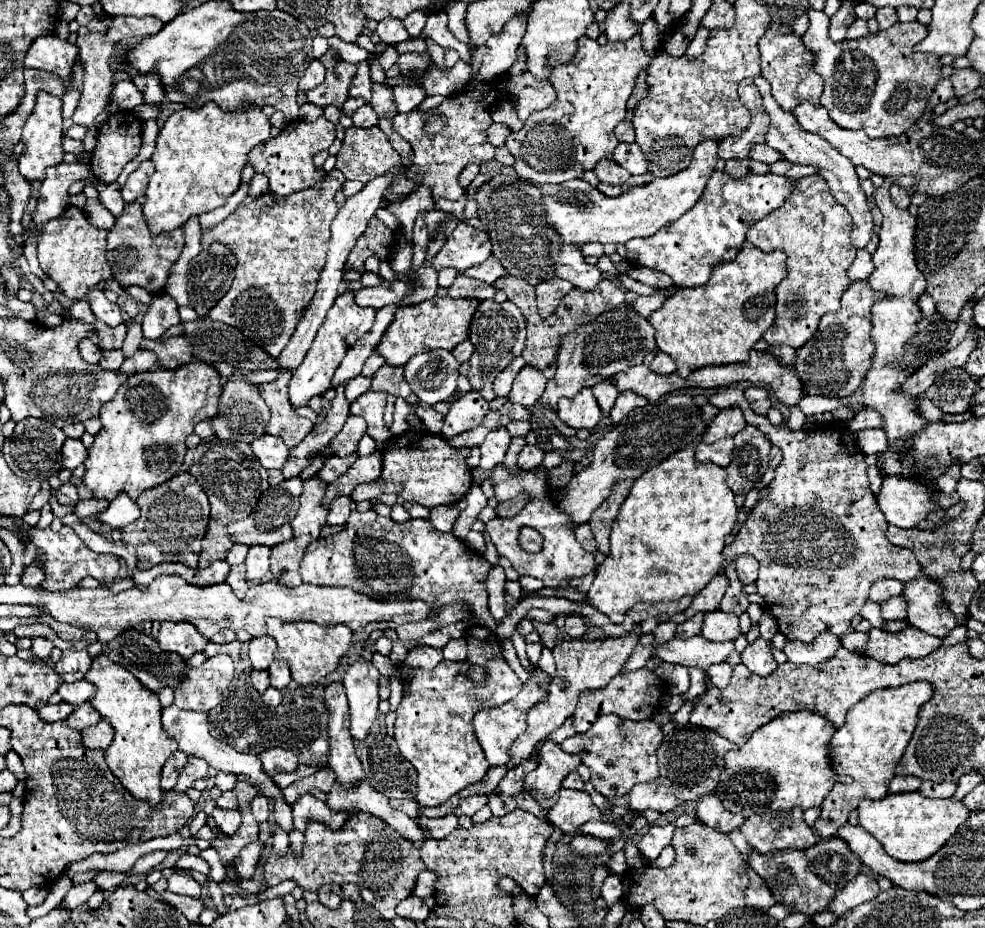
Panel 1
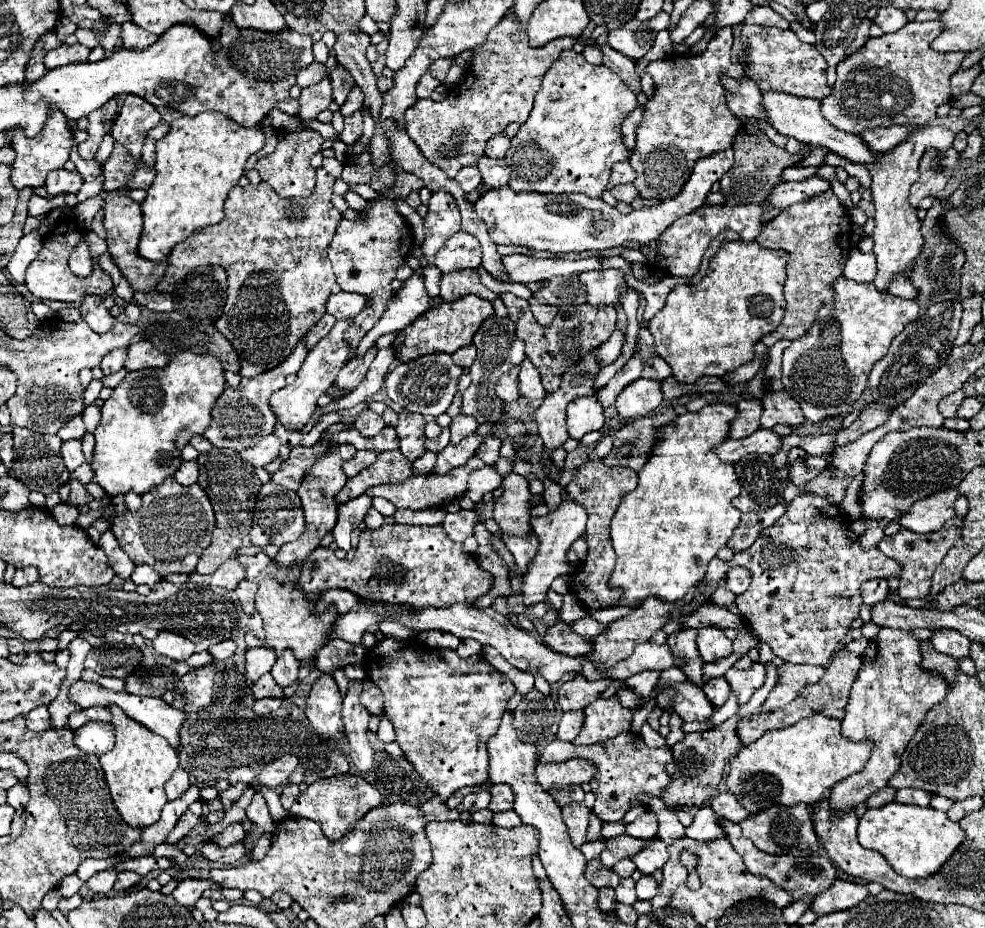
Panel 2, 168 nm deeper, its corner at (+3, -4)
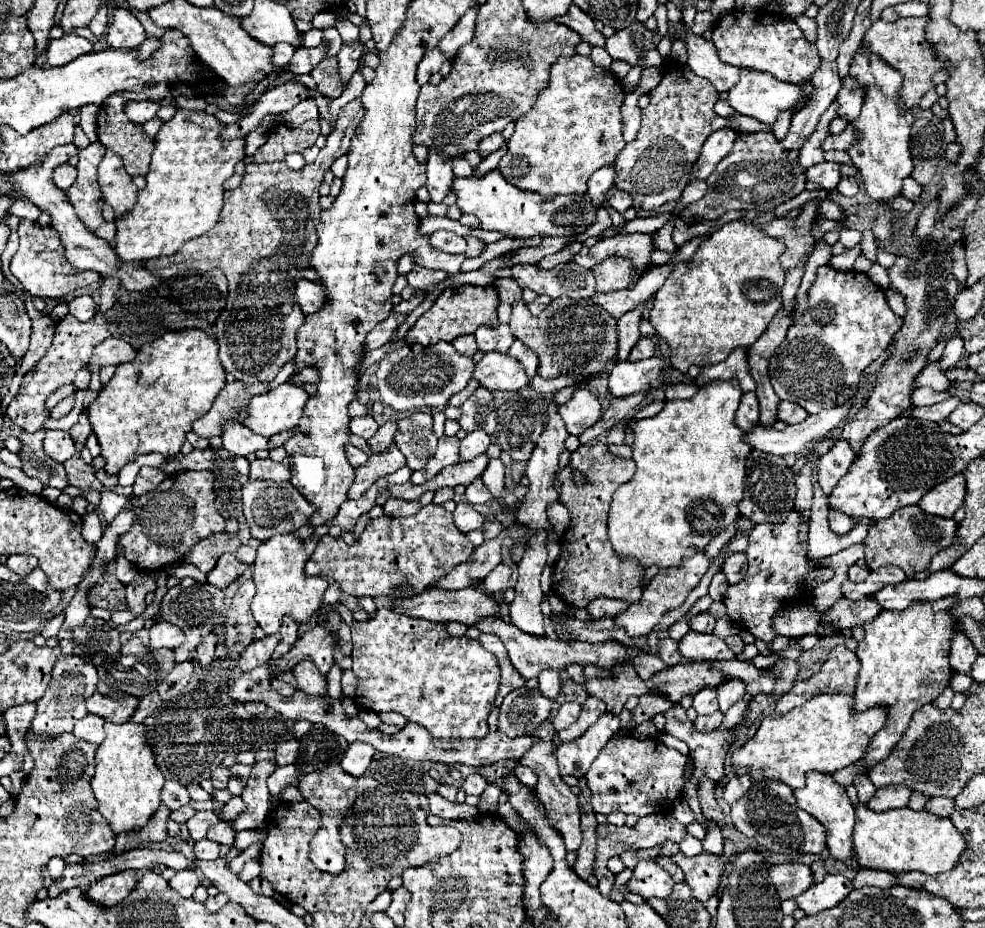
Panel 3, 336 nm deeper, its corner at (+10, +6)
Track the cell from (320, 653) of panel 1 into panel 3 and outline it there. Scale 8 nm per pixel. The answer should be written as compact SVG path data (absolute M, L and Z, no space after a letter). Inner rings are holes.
M282 533L282 535L270 537L262 547L258 547L256 561L252 565L252 579L256 583L252 613L266 635L272 635L278 631L284 615L294 617L298 623L304 623L304 619L310 619L322 607L322 595L328 589L328 583L324 579L310 577L304 573L304 565L310 557L306 549L310 547L314 549L320 537L298 539L292 535L294 533Z

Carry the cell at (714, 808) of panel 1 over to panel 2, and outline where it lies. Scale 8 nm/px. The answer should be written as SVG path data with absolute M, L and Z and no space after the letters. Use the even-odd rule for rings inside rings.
M721 793L717 797L711 799L711 809L721 815L723 819L731 821L731 823L741 823L749 817L749 813L737 803L737 799L733 799L733 795L729 793Z

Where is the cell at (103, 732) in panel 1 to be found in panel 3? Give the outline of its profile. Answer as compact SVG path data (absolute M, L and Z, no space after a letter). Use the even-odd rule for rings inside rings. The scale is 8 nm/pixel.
M88 713L84 719L78 719L74 725L74 737L100 745L104 741L104 719Z

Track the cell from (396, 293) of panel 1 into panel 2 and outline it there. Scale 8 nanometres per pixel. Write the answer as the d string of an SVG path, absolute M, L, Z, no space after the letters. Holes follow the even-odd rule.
M337 293L331 295L327 301L327 313L335 315L335 319L343 317L355 317L363 311L367 305L367 297L357 295L357 293Z

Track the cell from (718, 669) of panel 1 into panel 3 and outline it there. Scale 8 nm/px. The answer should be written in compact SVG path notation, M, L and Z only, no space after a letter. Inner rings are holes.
M702 689L696 697L694 697L694 705L698 715L712 715L714 711L718 711L718 699L716 699L716 689Z

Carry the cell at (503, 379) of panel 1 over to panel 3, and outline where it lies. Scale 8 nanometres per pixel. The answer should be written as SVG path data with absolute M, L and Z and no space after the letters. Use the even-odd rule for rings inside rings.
M498 351L486 353L474 371L474 379L478 379L486 389L494 391L518 391L528 385L528 375L520 361L510 355L502 355Z

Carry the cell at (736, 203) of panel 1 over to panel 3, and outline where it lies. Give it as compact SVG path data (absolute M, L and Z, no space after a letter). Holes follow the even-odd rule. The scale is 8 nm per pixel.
M830 161L830 163L820 163L820 165L814 165L814 167L810 167L808 171L806 171L806 177L808 177L808 181L816 181L816 183L820 183L826 191L832 191L832 189L836 189L836 185L838 185L838 181L840 181L840 163L834 163L834 161Z

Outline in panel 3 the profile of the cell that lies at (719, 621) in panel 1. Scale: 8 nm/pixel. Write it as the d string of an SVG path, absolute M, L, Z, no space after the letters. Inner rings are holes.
M690 631L680 641L680 655L684 661L706 661L706 659L734 659L734 651L716 635L704 635Z

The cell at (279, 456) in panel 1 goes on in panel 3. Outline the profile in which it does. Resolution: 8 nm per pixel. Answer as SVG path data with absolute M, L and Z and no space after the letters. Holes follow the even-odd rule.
M224 421L220 437L224 441L224 449L230 451L232 455L246 457L254 451L268 449L266 437L258 437L256 433L250 433L250 429L246 429L244 425L240 425L236 421Z

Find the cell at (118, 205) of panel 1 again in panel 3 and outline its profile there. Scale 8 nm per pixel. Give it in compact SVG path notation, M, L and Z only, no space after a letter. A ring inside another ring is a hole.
M138 101L138 103L128 103L126 105L126 115L134 121L134 123L146 123L150 121L160 109L160 103L152 103L152 101Z

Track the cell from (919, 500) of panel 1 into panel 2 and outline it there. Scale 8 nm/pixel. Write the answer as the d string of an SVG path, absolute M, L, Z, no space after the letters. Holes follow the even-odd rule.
M957 489L933 493L921 501L915 501L913 507L907 513L903 513L897 521L901 527L913 533L937 531L941 525L945 525L947 519L953 517L953 501L957 499L957 495Z

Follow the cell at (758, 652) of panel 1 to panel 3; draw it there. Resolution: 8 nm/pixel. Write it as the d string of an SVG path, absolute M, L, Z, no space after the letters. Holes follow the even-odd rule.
M730 677L730 681L724 681L718 687L718 703L720 703L720 711L726 713L734 703L738 703L744 697L746 689L742 689L742 681L738 681L736 677Z

